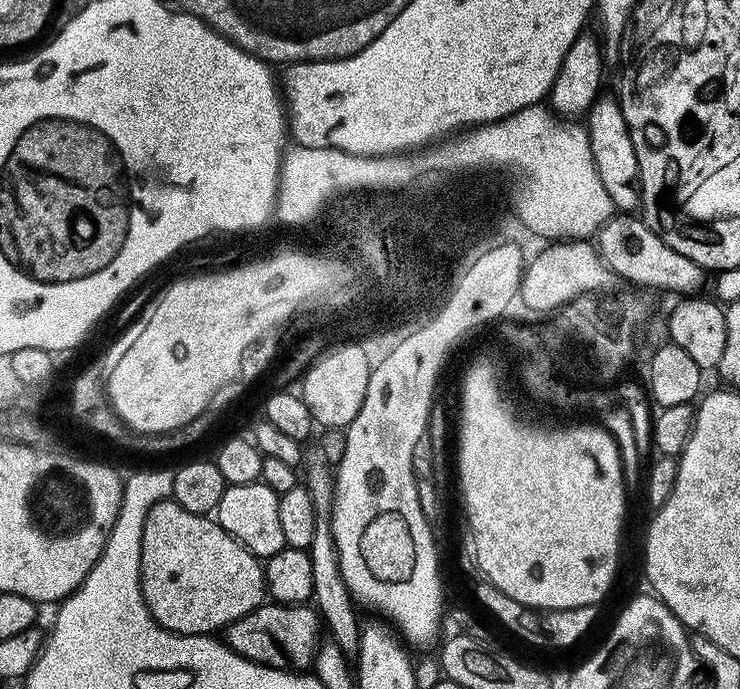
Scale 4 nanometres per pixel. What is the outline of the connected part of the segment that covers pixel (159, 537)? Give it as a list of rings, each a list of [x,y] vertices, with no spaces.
[[[169,498],[154,505],[150,510],[150,514],[146,514],[146,522],[142,526],[140,589],[142,590],[142,598],[150,610],[150,614],[160,623],[161,628],[165,628],[171,632],[177,632],[183,636],[206,636],[216,634],[230,622],[234,622],[238,618],[250,614],[253,610],[260,607],[261,604],[265,603],[264,564],[260,557],[250,554],[250,550],[246,550],[246,546],[242,546],[229,532],[222,530],[222,526],[217,524],[211,515],[199,516],[198,514],[190,514],[190,510],[182,510],[182,506],[178,506],[175,500]]]

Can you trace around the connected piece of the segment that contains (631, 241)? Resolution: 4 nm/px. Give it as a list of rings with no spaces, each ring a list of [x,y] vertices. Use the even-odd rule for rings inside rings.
[[[613,214],[594,235],[594,247],[600,253],[600,259],[608,267],[613,277],[621,276],[632,280],[637,276],[644,284],[657,288],[663,294],[695,295],[710,292],[722,280],[721,273],[706,266],[698,266],[690,258],[678,254],[666,247],[659,235],[648,233],[649,229],[639,223],[632,214]]]

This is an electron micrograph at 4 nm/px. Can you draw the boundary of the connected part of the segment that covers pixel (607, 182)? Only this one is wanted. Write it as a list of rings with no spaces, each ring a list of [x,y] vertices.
[[[602,94],[598,96],[586,113],[586,127],[591,140],[596,169],[606,192],[611,196],[615,209],[622,212],[635,211],[638,204],[638,177],[635,169],[635,155],[632,151],[628,127],[617,97]]]

